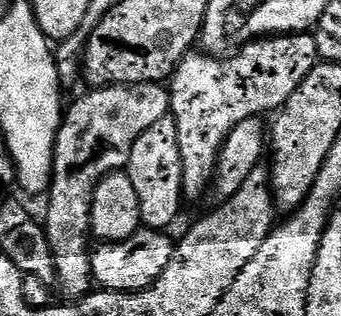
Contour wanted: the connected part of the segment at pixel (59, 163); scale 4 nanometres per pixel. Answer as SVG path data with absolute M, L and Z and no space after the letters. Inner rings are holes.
M162 82L112 84L109 88L95 88L87 93L71 108L69 105L65 109L54 143L54 177L50 180L50 191L45 197L44 227L54 259L56 288L66 298L89 296L95 283L90 261L90 223L96 186L108 174L125 169L132 146L136 146L136 138L140 138L144 130L160 122L160 118L170 111L170 89Z

